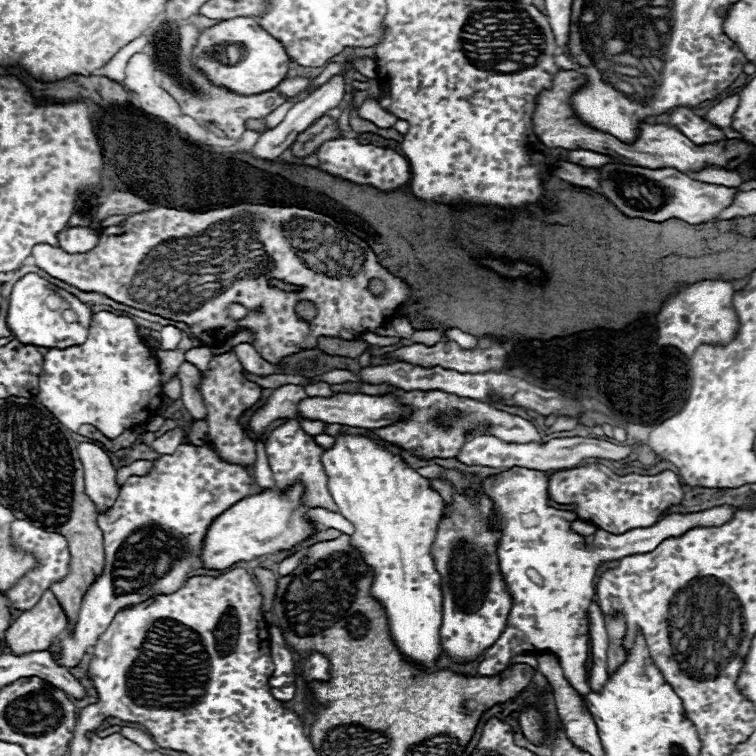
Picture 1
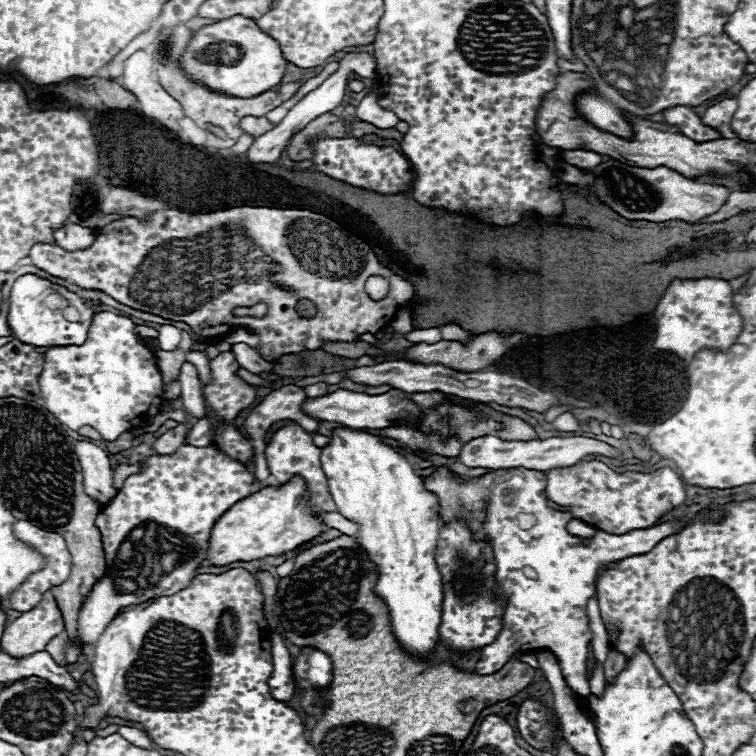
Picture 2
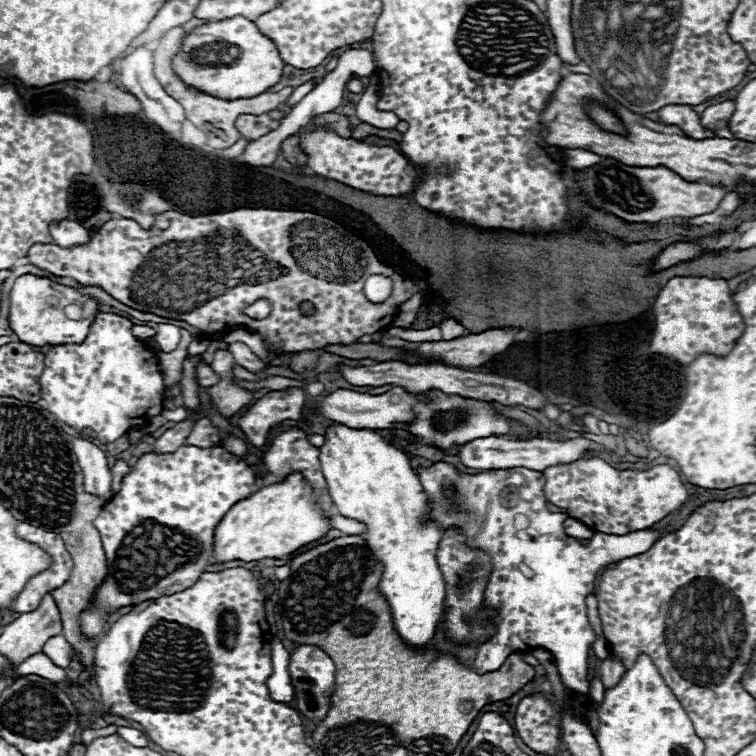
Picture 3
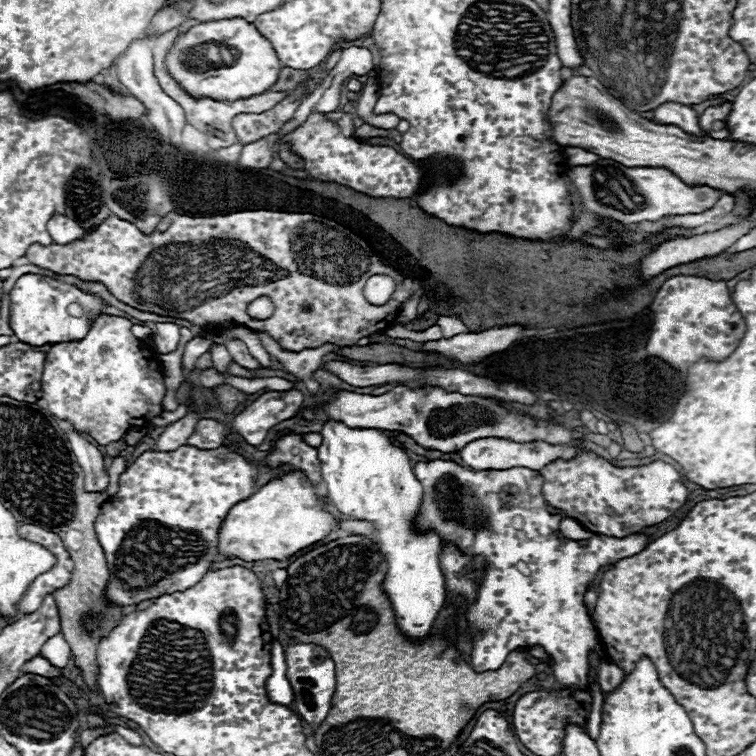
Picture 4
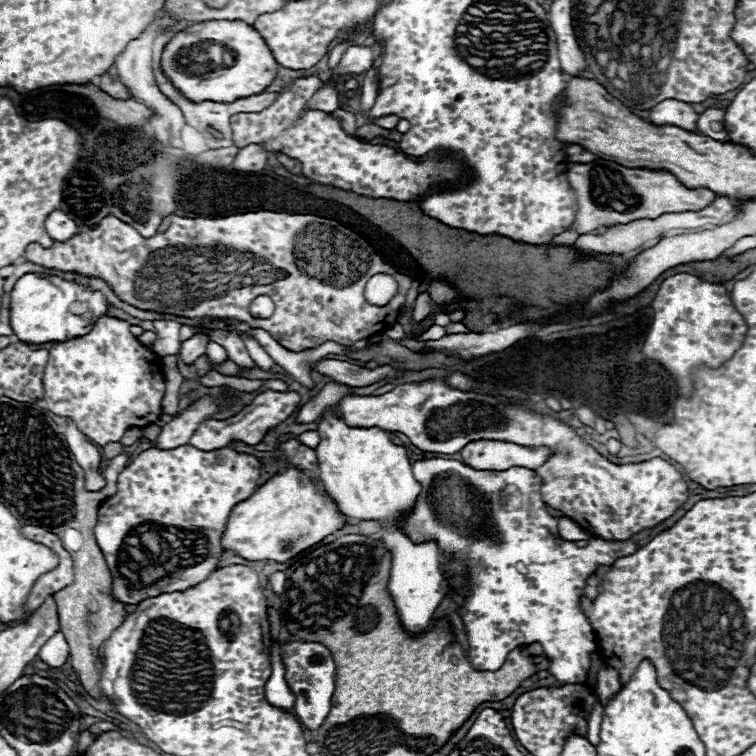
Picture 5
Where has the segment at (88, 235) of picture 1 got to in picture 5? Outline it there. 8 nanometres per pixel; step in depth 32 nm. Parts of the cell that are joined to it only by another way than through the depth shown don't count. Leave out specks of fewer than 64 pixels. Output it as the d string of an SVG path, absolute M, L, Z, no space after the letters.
M52 210L46 218L46 230L56 242L62 242L62 240L68 240L70 236L74 236L78 228L62 210Z

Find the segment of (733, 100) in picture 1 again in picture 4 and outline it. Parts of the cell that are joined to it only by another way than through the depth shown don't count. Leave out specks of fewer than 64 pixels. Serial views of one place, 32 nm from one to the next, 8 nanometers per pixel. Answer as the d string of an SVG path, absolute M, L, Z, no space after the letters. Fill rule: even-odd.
M722 104L722 106L712 106L712 108L706 108L702 114L700 114L700 120L698 120L698 126L710 134L712 138L716 140L726 140L730 136L730 132L726 130L724 122L726 122L726 116L730 112L730 104ZM712 130L712 132L708 132Z

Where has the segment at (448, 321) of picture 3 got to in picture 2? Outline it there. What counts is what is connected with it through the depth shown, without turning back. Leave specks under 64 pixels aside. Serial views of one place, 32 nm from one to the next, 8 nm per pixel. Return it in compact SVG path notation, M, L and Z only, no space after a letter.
M452 322L444 324L440 330L442 330L444 340L466 340L470 336L466 330L462 330L458 324L452 324Z

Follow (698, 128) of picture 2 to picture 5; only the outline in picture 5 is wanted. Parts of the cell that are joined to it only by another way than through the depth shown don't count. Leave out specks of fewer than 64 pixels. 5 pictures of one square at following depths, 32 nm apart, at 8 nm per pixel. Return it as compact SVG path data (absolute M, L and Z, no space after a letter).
M664 100L650 108L650 118L652 124L674 124L678 128L686 128L688 132L698 132L696 130L696 120L698 114L694 112L692 104L678 102L678 100Z

